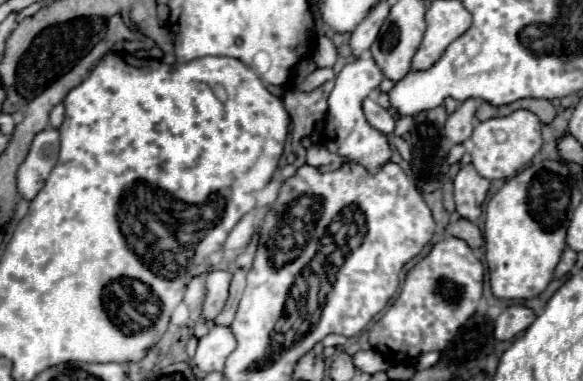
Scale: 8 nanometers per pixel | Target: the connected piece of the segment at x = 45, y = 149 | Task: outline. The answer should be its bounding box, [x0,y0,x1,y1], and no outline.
[16,128,58,202]

